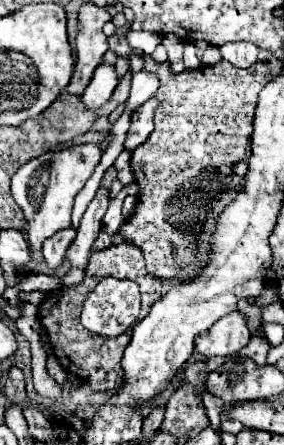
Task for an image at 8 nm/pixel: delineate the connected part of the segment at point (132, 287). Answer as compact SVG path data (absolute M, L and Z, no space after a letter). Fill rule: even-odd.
M105 278L85 300L83 312L81 312L81 324L91 330L93 334L99 336L119 336L125 330L133 326L133 322L139 316L139 304L141 304L141 294L139 294L139 284L133 280L117 280L117 278Z

